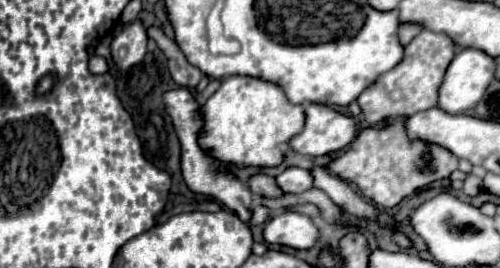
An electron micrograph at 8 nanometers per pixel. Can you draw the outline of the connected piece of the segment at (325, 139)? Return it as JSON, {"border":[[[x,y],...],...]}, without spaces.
{"border":[[[326,104],[306,106],[306,126],[290,140],[290,146],[304,156],[324,156],[346,148],[356,138],[356,122]]]}

